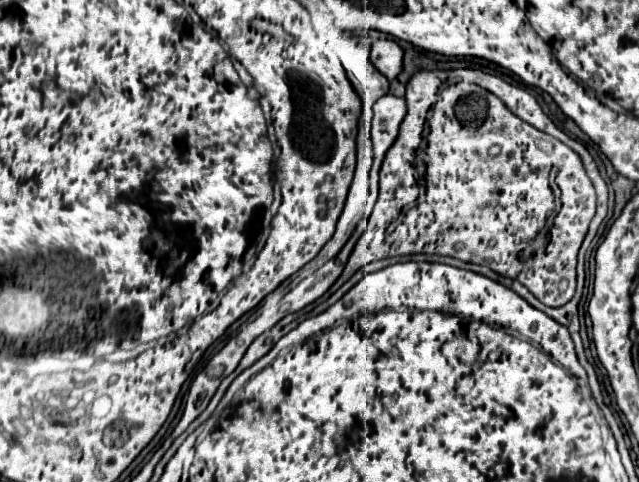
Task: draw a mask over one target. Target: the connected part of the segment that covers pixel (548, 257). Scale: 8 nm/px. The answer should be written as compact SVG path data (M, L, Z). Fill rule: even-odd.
M480 68L418 70L410 76L404 98L408 112L400 124L398 138L384 156L376 206L368 218L368 228L354 246L336 286L340 286L356 270L364 268L374 260L400 254L420 254L420 238L422 242L426 242L426 246L430 246L430 254L444 254L462 260L462 254L470 254L470 250L474 250L476 264L484 264L498 274L518 280L542 304L560 306L548 308L546 314L570 330L570 336L576 344L578 360L587 372L593 397L602 410L604 400L601 385L586 357L579 333L578 307L585 286L585 255L597 234L600 222L606 216L608 188L586 146L558 130L554 122L542 112L534 96L530 96L526 90L512 86ZM445 82L449 82L448 86L438 92L438 86ZM430 108L432 114L426 138L428 144L424 150L424 160L430 160L426 178L440 182L426 182L426 198L420 200L412 160L414 150L422 140L422 128ZM540 138L554 144L552 154L544 154L542 150L538 150L536 140ZM552 166L560 168L556 184L562 190L562 208L556 216L554 226L550 230L544 230L546 218L554 208L554 194L548 186L548 174ZM528 182L534 186L534 190L530 190L526 196L526 188L532 188L528 186Z

